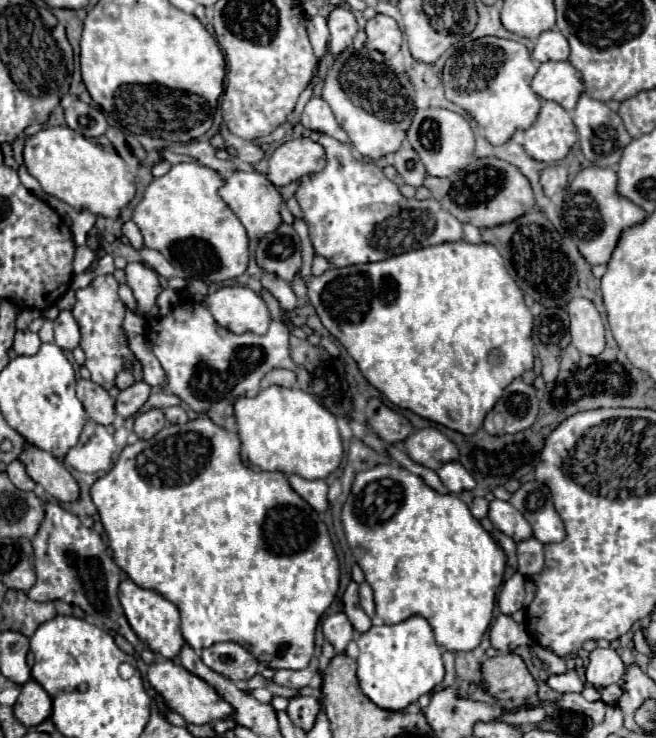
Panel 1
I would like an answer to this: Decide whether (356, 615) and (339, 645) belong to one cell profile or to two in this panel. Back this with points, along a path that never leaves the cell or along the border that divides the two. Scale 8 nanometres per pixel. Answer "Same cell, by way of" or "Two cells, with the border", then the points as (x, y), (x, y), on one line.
Two cells, with the border (343, 610), (346, 613), (348, 620), (350, 620), (350, 622), (352, 623), (352, 626), (354, 626), (354, 630), (357, 631), (358, 634)

